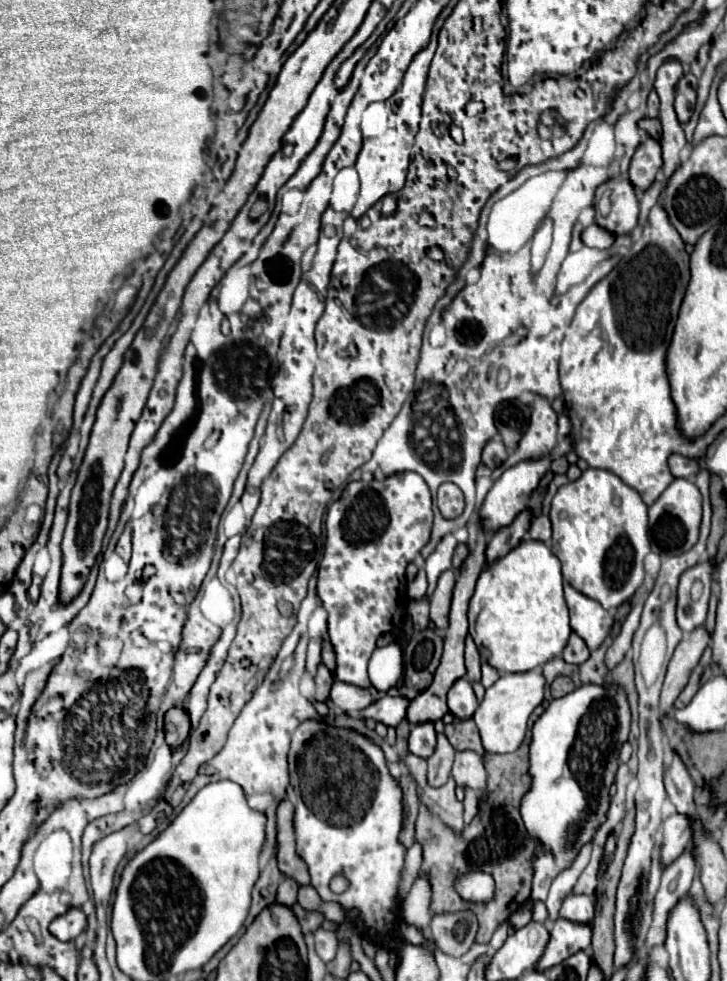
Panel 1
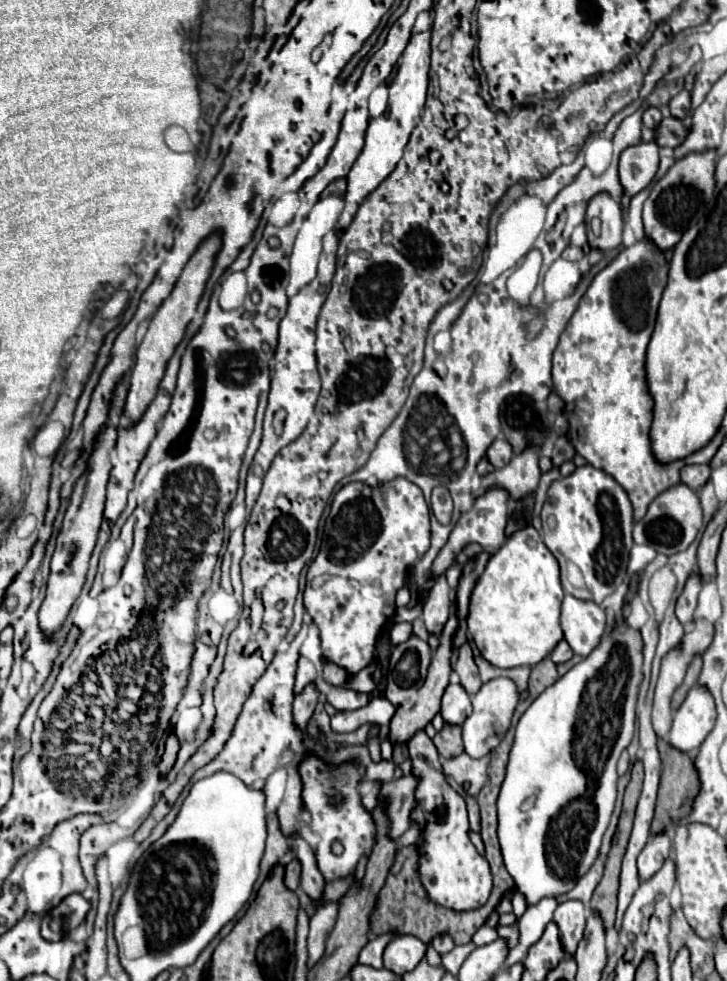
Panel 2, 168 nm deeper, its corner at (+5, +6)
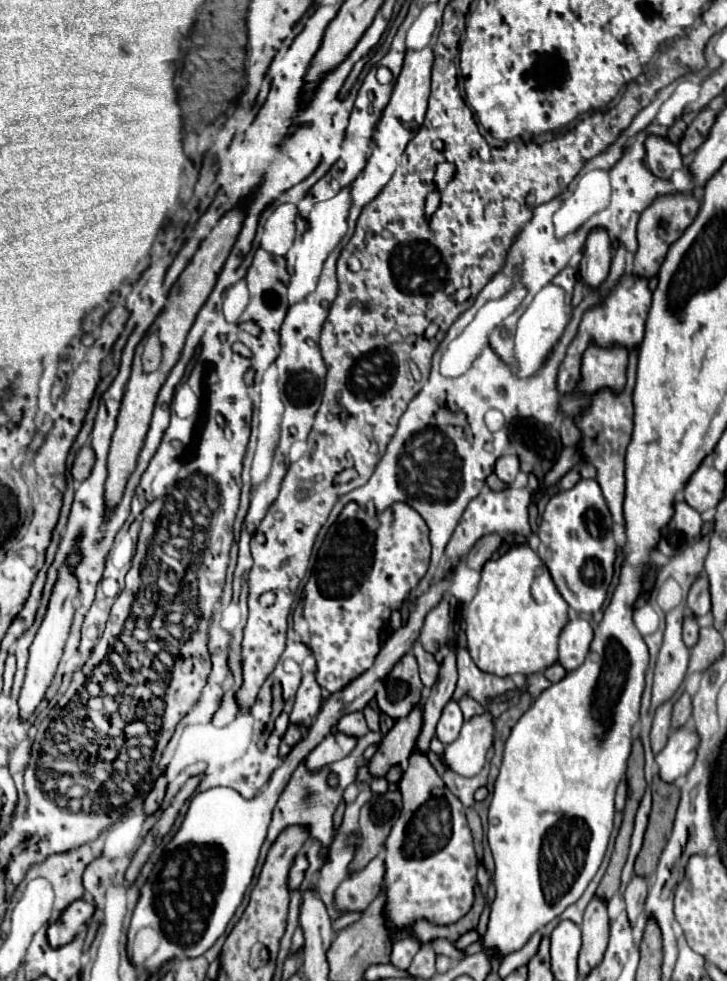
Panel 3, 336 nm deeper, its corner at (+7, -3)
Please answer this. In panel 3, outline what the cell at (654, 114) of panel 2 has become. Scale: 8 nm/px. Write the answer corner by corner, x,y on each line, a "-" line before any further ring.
650,135
644,145
646,145
646,165
656,177
670,179
670,175
676,169
682,169
682,155
678,153
678,147
670,143
666,137

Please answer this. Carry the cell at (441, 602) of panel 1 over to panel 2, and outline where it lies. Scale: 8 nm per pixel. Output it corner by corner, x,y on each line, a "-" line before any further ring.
440,576
422,608
422,620
430,634
440,636
448,616
450,616
450,586
446,582
446,576

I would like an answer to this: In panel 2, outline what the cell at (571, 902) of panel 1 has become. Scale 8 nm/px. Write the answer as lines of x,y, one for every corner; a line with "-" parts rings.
568,900
568,902
558,904
554,912
554,924
560,930
560,942
562,942
564,952
574,954
584,934
584,924
586,924
584,904
578,900

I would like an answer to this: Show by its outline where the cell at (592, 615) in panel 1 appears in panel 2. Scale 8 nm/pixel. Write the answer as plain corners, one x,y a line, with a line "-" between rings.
566,594
560,624
564,640
572,652
578,656
588,656
606,632
606,614
598,604

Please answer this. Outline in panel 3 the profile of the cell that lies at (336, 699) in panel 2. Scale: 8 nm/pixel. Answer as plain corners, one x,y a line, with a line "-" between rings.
362,711
342,715
340,721
336,723
336,729
346,733
346,735
354,735
354,737
362,737
362,735
368,733
368,725
366,725
366,719
364,719

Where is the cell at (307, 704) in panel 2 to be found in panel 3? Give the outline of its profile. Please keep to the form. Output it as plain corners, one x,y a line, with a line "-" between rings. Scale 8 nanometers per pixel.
290,723
290,725
288,725
288,731
286,731
284,739
282,739
282,745
280,745
280,755
286,757
286,755
290,753
290,749
292,749
300,739
302,739
302,729
300,729
300,725

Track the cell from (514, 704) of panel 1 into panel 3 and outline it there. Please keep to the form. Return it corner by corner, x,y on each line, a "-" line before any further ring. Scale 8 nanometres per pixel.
490,711
468,719
460,737
446,745
444,757
452,771
464,777
478,775
486,763
486,753
494,743
494,717

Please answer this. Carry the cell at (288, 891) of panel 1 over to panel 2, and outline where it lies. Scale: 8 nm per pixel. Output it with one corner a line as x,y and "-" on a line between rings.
296,858
290,864
286,864
286,878
284,878
284,882
286,882
286,886
290,890
298,888
298,884
300,884
300,870
302,870
302,866
298,866

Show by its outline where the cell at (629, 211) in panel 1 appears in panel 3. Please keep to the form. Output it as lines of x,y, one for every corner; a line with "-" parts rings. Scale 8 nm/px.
596,227
590,231
586,239
578,277
588,287
598,287
608,277
610,261
612,261
612,239
606,229

